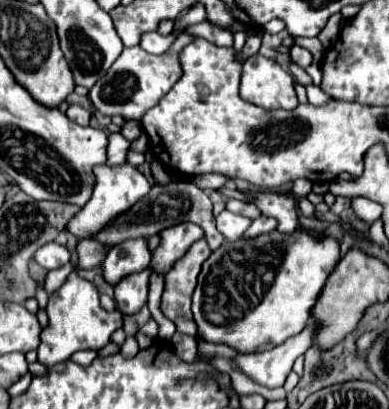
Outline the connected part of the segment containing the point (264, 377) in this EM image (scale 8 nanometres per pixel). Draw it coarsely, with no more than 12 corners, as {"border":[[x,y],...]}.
{"border":[[321,322],[235,362],[261,386],[281,388],[295,358],[317,342]]}

